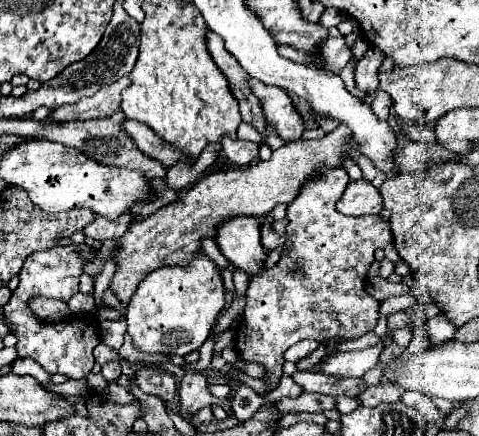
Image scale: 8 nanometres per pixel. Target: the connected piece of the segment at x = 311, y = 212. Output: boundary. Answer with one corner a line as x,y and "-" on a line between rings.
330,170
326,178
314,178
314,182
306,182
306,186
302,186
302,194
298,194
298,198
288,206
290,224
286,226
286,244
278,264
260,276
252,276
248,284
246,310
242,314
242,326
236,334
236,350
244,362
264,366
266,394
278,386
284,352
292,344
304,338
312,338
320,344
332,338
356,340
374,330
378,322
378,302
364,290
364,280
370,264
374,262
374,250
390,244
392,232
388,220
380,218
380,215
353,217
338,214
336,202
344,194
348,182
346,170

